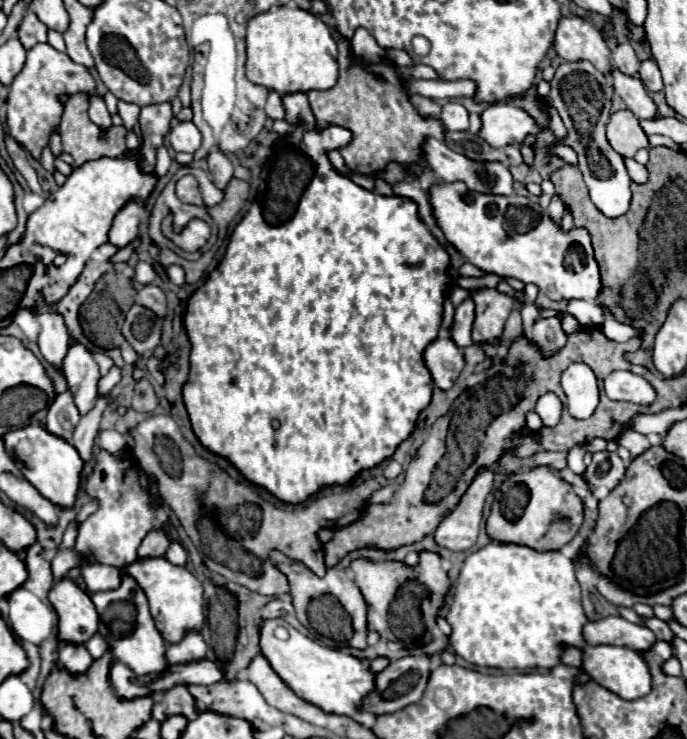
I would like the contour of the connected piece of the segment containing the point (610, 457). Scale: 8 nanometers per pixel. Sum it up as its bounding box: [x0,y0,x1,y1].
[586,453,624,489]

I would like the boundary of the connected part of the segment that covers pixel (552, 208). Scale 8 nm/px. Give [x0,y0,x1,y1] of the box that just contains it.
[548,193,564,221]

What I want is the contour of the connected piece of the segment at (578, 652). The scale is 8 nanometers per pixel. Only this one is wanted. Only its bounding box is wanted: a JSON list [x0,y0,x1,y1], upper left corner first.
[562,647,582,669]

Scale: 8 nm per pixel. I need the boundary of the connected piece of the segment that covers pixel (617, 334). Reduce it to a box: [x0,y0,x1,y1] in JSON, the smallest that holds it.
[600,317,636,341]

